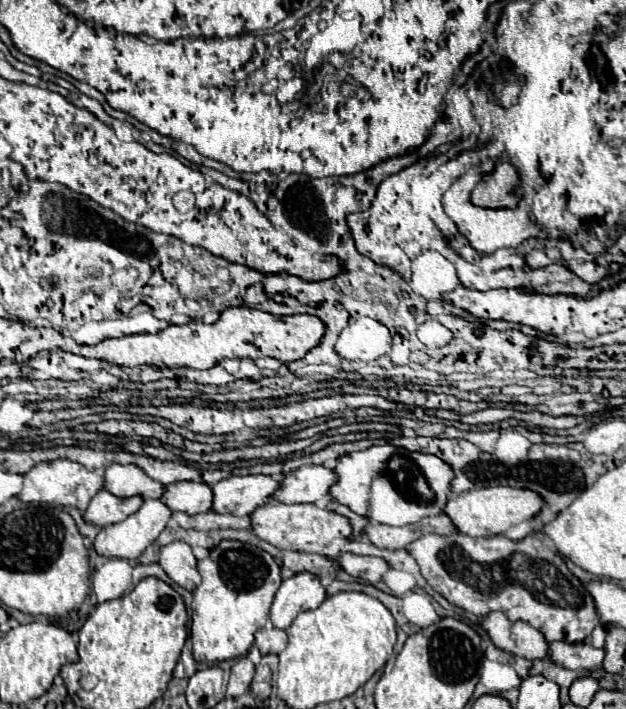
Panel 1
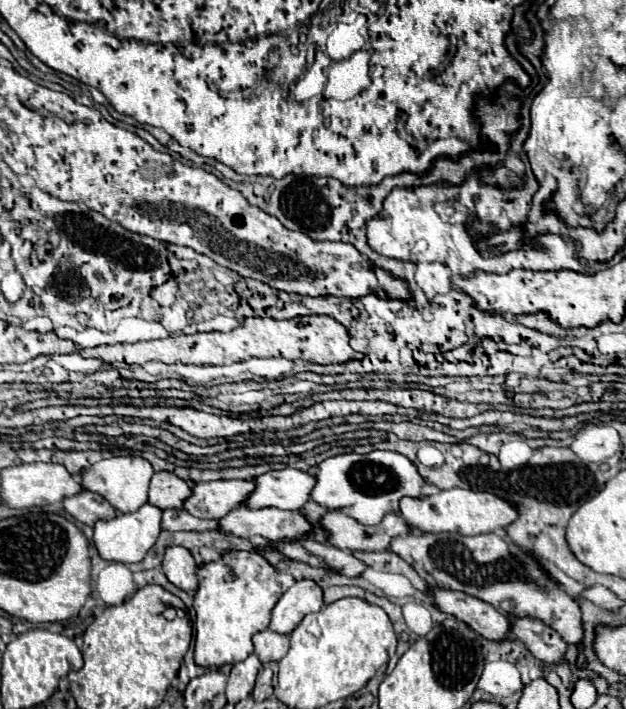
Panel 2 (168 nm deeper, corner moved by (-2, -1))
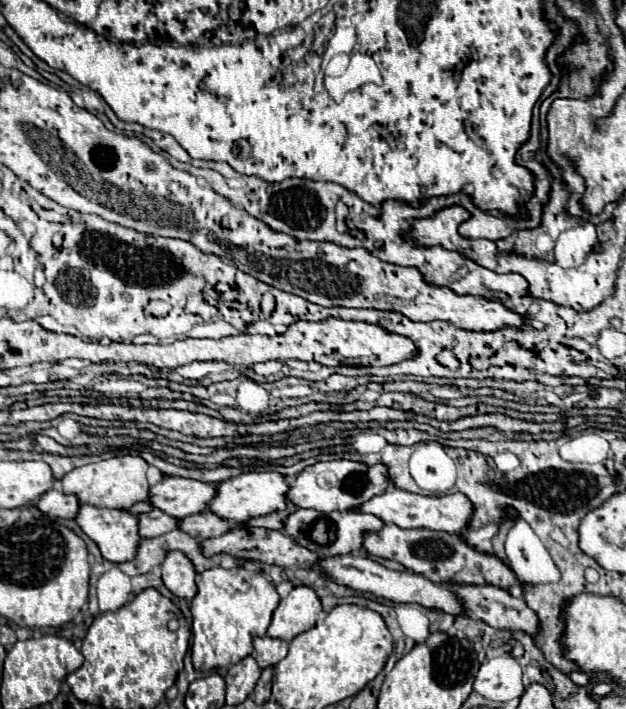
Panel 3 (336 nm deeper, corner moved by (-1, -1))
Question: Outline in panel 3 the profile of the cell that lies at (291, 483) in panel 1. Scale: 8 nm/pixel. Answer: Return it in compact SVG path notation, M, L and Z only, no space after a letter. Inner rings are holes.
M275 471L261 473L241 473L237 477L225 479L215 485L215 497L207 503L207 509L217 517L223 517L231 523L247 523L253 517L261 517L273 511L283 511L287 507L287 481Z

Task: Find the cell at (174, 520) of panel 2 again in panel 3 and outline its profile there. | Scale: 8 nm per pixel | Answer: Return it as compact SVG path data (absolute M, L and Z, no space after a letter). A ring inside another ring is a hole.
M151 509L149 513L139 513L137 521L139 521L139 537L141 539L159 537L163 533L169 533L169 531L177 529L177 523L179 523L175 517L169 517L159 509Z

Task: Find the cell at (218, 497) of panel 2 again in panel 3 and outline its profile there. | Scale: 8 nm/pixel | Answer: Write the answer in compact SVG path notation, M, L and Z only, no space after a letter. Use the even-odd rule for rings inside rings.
M165 477L157 485L149 487L147 501L151 507L157 507L171 517L183 519L187 515L205 511L213 495L215 487L209 483L185 477Z

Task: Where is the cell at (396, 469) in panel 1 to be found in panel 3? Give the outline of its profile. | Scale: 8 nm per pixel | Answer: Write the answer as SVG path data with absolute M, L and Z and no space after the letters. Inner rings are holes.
M327 461L327 463L315 463L307 469L303 469L291 483L287 491L287 499L295 507L309 507L321 513L331 513L331 511L347 511L353 509L355 505L361 505L369 501L373 495L379 495L387 491L389 487L389 477L387 477L387 467L385 465L373 465L371 469L363 463L357 461Z

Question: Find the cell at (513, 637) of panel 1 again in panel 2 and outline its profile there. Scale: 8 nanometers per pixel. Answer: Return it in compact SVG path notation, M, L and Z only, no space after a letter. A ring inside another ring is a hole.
M438 587L432 589L432 599L440 611L454 615L490 641L504 641L510 637L510 617L486 601L480 601L462 591L448 591Z

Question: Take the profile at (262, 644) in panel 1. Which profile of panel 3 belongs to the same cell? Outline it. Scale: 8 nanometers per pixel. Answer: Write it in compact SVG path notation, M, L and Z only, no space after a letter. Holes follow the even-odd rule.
M255 637L253 639L253 657L261 669L277 665L287 655L287 641L273 637Z

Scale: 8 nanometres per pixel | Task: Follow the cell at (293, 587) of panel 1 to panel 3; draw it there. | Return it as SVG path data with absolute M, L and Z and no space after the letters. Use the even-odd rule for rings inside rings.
M295 587L275 609L267 635L291 641L299 633L315 627L321 613L321 601L315 591L309 587Z

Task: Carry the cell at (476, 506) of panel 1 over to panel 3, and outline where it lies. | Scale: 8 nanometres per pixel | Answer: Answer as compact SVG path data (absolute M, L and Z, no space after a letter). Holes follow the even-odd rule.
M389 487L387 493L381 493L379 497L371 497L371 501L365 501L363 505L357 505L353 511L357 513L369 513L379 517L385 523L395 523L397 527L403 529L415 529L415 527L425 527L425 529L435 529L435 531L447 531L447 533L461 533L461 529L467 527L473 505L463 493L451 493L435 497L435 495L420 495L403 491L399 487Z

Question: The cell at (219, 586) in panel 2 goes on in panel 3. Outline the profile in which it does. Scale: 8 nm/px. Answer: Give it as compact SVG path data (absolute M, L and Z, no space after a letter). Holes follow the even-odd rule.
M207 569L197 575L197 595L191 601L193 615L193 645L191 657L197 671L211 671L219 667L229 667L251 655L253 637L263 637L271 623L271 615L279 605L279 595L259 571L237 569Z

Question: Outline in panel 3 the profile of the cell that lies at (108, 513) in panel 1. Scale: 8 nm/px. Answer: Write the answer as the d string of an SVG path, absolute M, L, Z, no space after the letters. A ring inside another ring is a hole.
M49 489L39 497L39 501L33 503L41 513L45 513L51 519L75 519L79 511L79 501L73 495L65 495L57 489Z

